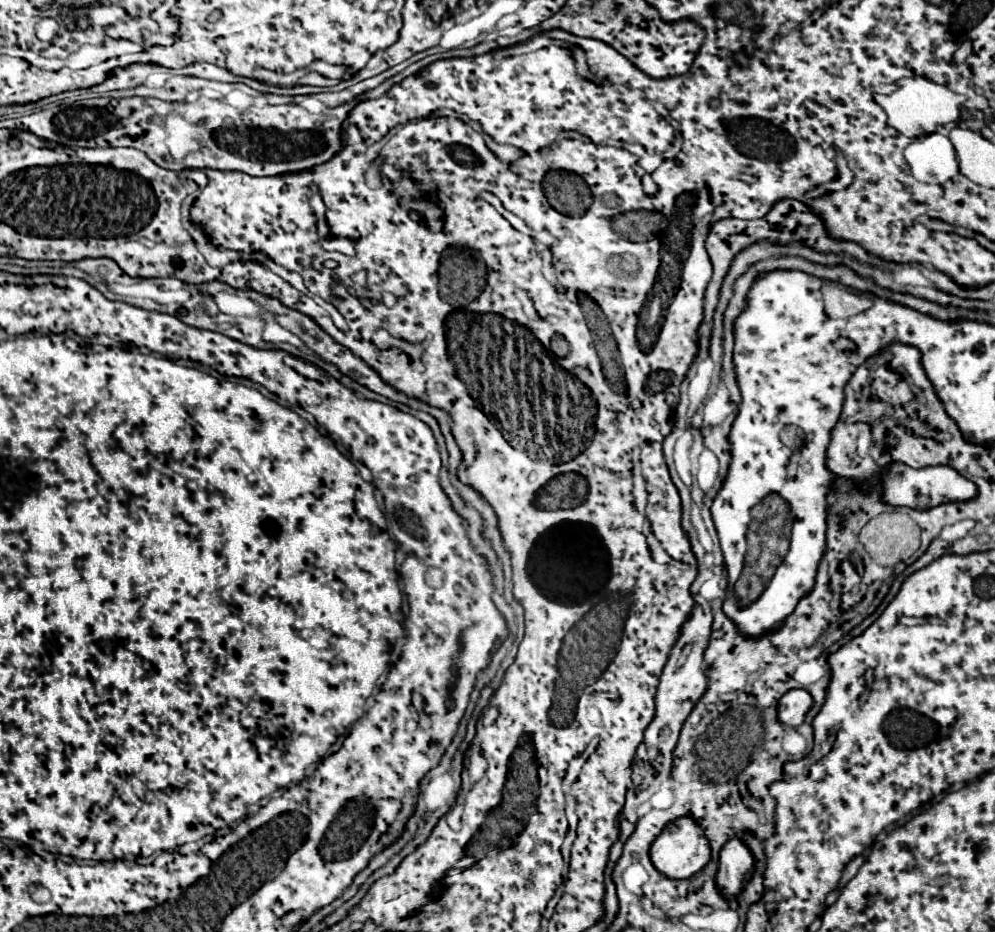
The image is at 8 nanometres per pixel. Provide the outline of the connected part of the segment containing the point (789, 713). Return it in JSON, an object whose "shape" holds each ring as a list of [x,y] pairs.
{"shape":[[[791,689],[781,697],[777,711],[779,711],[779,721],[785,725],[799,727],[805,721],[807,711],[813,707],[813,697],[805,689]]]}

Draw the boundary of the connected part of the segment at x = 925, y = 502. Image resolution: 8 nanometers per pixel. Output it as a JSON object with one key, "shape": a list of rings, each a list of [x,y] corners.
{"shape":[[[889,465],[883,479],[885,503],[911,507],[911,509],[931,509],[943,503],[963,503],[979,495],[977,485],[965,479],[959,471],[949,465],[933,465],[923,469],[911,469],[907,465]]]}

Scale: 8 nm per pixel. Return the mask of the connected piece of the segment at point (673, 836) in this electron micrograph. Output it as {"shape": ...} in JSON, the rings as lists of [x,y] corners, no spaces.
{"shape":[[[691,815],[679,817],[673,823],[669,823],[665,833],[657,837],[651,849],[653,865],[667,877],[691,877],[693,873],[699,873],[701,869],[705,869],[709,859],[711,859],[711,849],[709,849],[709,839],[705,837],[705,829],[701,821]]]}

